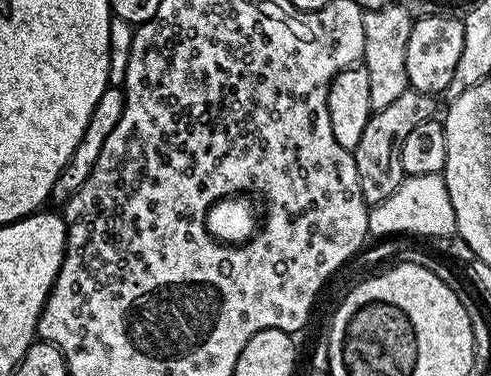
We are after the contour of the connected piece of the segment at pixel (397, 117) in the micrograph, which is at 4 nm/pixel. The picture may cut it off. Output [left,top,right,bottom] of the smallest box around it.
[353,87,436,206]

